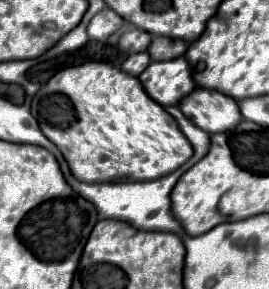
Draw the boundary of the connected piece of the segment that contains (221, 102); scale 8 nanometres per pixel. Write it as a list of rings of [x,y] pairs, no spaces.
[[[203,87],[189,93],[179,107],[199,129],[205,129],[207,133],[230,132],[237,126],[237,121],[243,119],[233,97]]]

